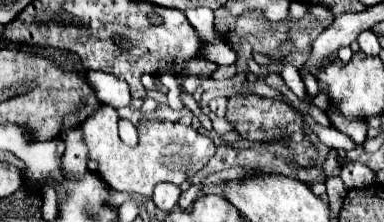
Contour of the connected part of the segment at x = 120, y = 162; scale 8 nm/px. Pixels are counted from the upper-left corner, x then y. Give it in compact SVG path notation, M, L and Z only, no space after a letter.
M107 105L93 111L83 121L81 129L89 147L89 159L99 163L97 173L103 177L103 181L115 191L125 191L141 199L151 199L153 187L161 181L181 185L199 169L203 169L215 155L215 143L209 137L197 133L191 125L145 117L139 121L139 143L135 147L127 147L117 135L117 111Z

